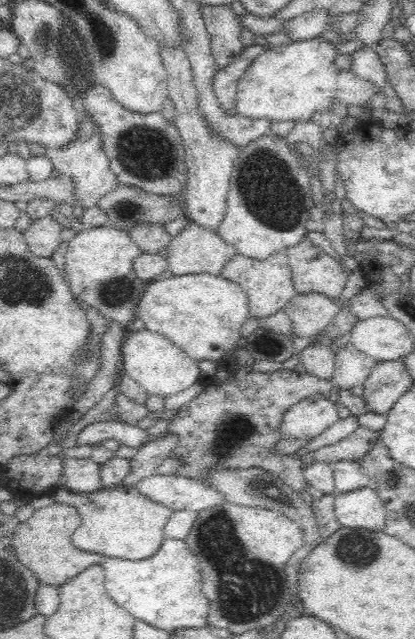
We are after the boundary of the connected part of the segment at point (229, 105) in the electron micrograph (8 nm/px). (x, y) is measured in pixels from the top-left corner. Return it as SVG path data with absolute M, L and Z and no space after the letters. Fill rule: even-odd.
M267 42L263 45L251 45L244 47L243 52L231 59L231 62L218 69L215 78L213 78L213 91L227 115L239 116L236 112L236 94L238 80L245 74L250 63L263 51L266 51L271 45Z

